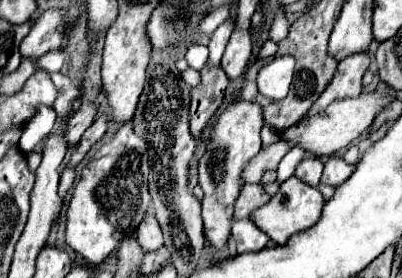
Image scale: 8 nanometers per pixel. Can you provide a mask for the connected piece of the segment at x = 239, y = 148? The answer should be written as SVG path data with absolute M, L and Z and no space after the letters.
M237 99L229 103L223 113L217 117L217 121L211 127L211 141L205 147L203 157L199 159L199 185L205 191L203 197L203 225L205 225L205 237L209 243L209 249L223 249L231 235L231 223L233 223L233 205L241 189L241 171L253 155L261 151L261 127L263 121L263 107L257 103L249 103L243 99Z

